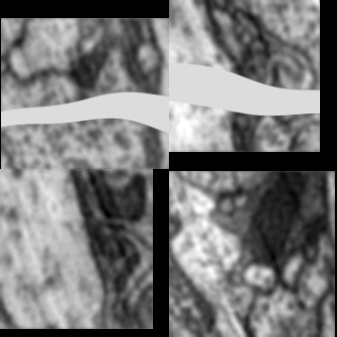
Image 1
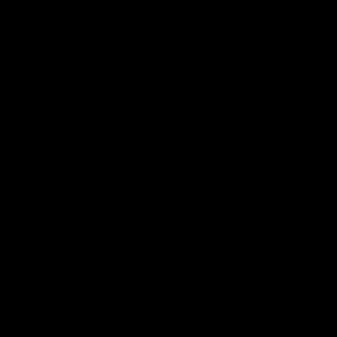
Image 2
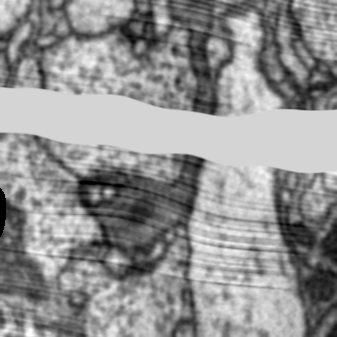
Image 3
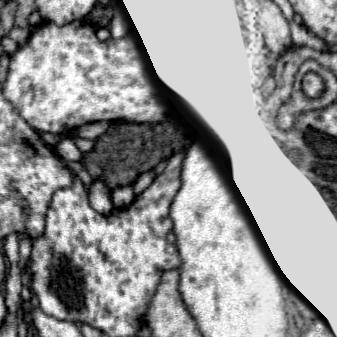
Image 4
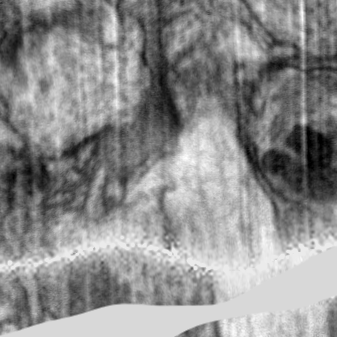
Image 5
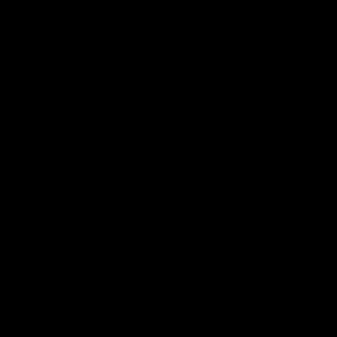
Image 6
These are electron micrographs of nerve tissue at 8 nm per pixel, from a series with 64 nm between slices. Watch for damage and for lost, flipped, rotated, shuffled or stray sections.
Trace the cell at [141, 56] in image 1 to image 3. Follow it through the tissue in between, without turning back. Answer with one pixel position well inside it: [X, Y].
[218, 50]

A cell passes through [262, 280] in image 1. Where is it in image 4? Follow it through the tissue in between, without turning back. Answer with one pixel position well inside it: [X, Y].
[100, 199]

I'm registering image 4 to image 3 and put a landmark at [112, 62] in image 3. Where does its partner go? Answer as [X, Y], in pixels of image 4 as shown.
[74, 59]

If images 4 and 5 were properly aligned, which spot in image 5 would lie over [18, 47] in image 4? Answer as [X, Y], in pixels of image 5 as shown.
[3, 66]

